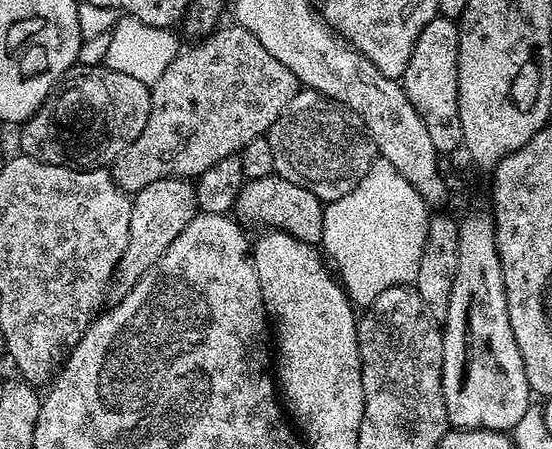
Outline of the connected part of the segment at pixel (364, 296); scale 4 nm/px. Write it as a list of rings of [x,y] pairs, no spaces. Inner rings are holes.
[[[376,158],[365,170],[365,178],[353,186],[349,194],[330,201],[323,210],[322,251],[329,257],[330,263],[339,267],[338,279],[343,291],[351,299],[352,305],[364,309],[370,306],[382,292],[390,288],[402,288],[414,285],[417,278],[417,266],[421,266],[421,250],[427,237],[429,206],[417,194],[401,174],[393,167],[393,162]]]

